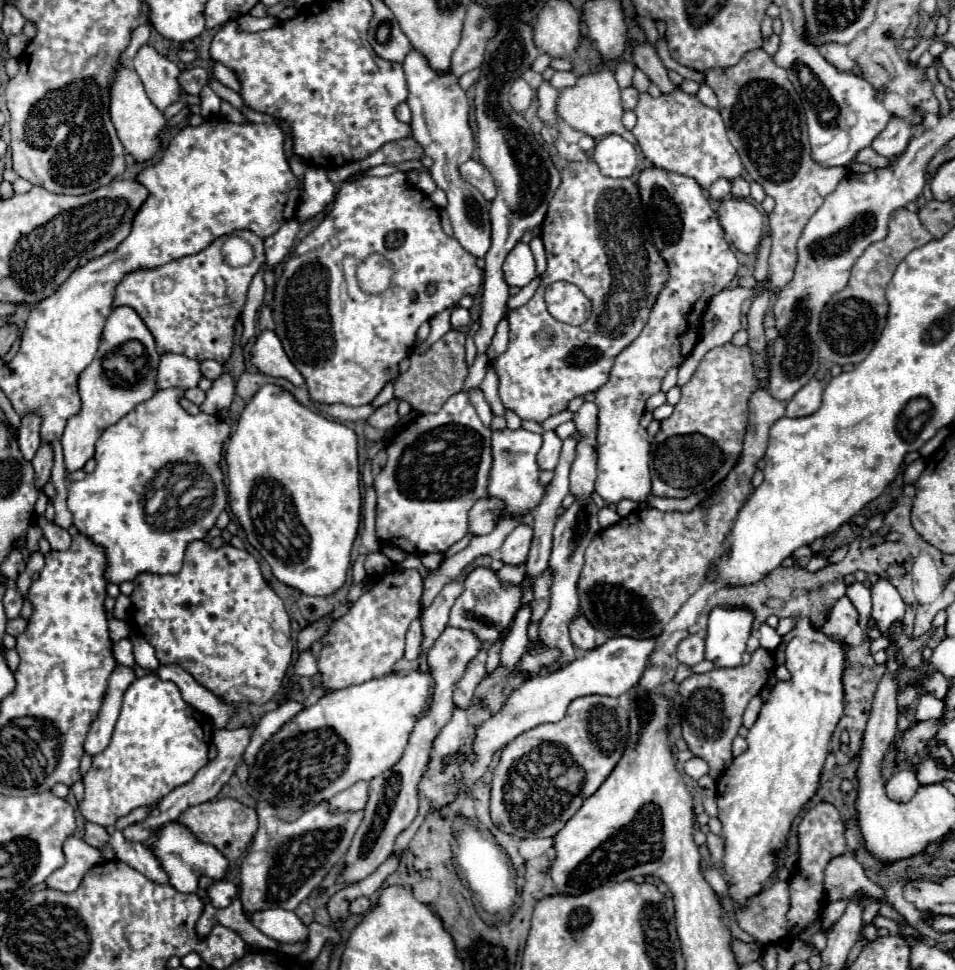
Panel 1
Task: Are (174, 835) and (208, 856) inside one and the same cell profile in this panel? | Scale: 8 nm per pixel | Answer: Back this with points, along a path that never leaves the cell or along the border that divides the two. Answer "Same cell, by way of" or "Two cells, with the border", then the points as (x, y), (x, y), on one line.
Same cell, by way of (194, 854)

